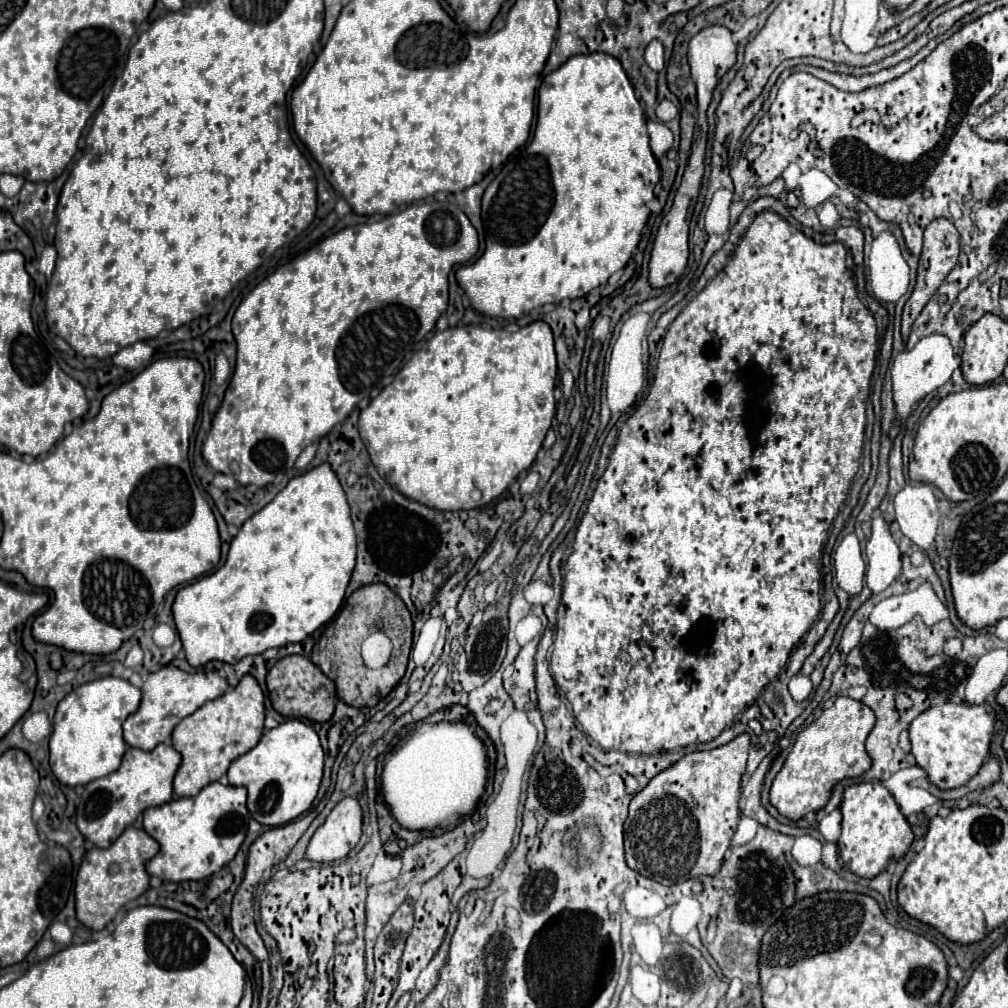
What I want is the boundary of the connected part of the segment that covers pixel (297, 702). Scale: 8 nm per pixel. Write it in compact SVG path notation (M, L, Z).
M307 656L281 658L267 674L267 690L273 708L285 718L307 718L313 722L327 722L331 720L337 702L335 684Z

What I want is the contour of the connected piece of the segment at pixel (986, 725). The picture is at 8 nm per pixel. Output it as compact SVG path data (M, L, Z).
M945 702L921 712L909 726L911 754L921 766L931 784L939 790L959 788L969 782L971 776L977 774L985 756L989 754L993 718L985 710L985 706L969 706L969 704L953 704Z

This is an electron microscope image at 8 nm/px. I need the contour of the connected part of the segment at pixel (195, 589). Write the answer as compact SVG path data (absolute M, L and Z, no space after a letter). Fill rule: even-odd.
M321 464L301 476L295 476L293 480L289 480L289 484L265 506L261 508L257 514L253 514L241 528L239 528L239 534L233 538L231 542L231 548L229 548L229 556L227 556L227 562L225 566L221 566L217 572L209 574L209 576L203 576L187 586L183 586L177 596L175 596L175 602L173 602L173 616L175 616L175 624L177 624L177 630L179 630L179 636L181 636L181 642L183 642L183 648L185 648L185 654L187 654L187 662L191 666L203 666L207 662L213 662L213 660L219 660L219 662L227 662L227 664L237 664L243 656L249 656L249 654L263 654L265 650L269 648L279 648L279 646L285 646L285 644L293 644L293 642L303 642L307 636L311 636L317 628L321 628L323 624L327 624L329 620L335 618L343 598L345 598L345 590L347 590L347 584L349 584L349 578L353 574L353 568L356 564L357 543L356 534L354 530L353 521L349 516L349 504L347 504L347 498L345 498L345 492L335 476L335 472L331 470L329 464Z

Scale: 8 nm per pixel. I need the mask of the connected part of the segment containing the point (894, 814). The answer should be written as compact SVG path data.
M861 782L851 784L843 790L841 800L841 836L839 836L839 856L845 866L861 878L875 878L889 862L899 860L913 842L913 832L901 814L895 798L881 782Z

